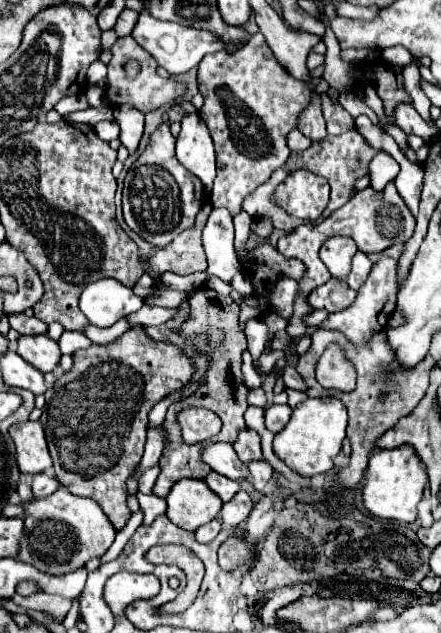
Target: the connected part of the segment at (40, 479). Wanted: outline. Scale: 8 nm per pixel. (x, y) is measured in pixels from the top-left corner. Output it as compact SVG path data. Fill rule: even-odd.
M34 474L34 480L32 480L32 492L34 492L34 500L38 498L44 498L44 496L50 496L52 492L56 492L60 488L60 482L54 474Z

